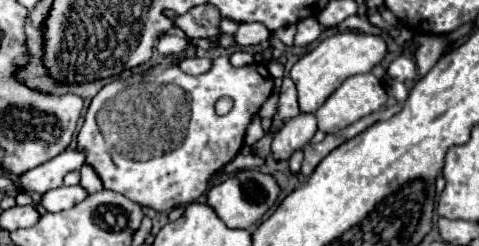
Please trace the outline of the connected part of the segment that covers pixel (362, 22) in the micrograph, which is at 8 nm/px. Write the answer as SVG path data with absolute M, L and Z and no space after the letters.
M349 16L343 24L339 24L339 30L361 30L366 34L379 34L382 32L380 28L371 24L366 16Z

